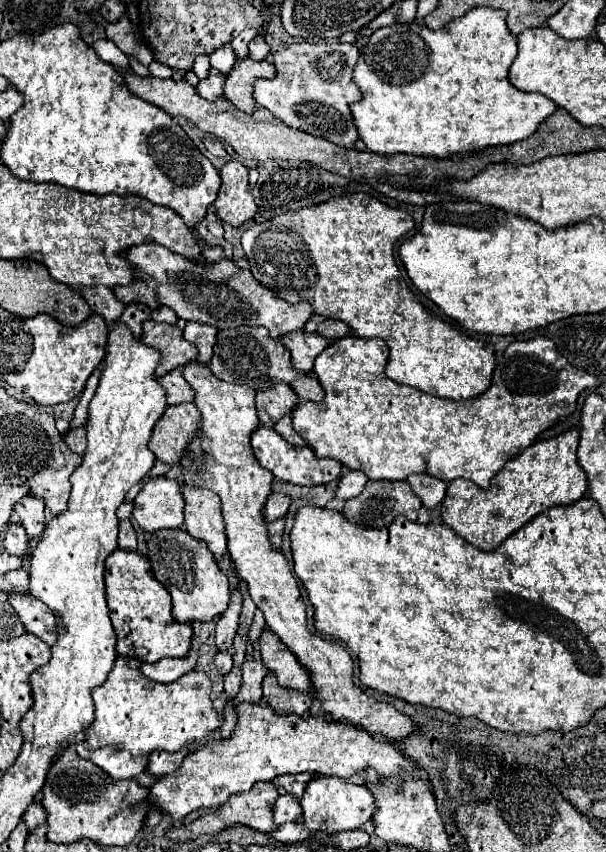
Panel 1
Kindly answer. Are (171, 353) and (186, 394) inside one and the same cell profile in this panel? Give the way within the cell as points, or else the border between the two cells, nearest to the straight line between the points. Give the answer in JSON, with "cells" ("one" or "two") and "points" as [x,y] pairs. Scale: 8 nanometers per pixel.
{"cells":"two","points":[[159,378],[164,377],[164,375],[167,375],[168,373],[170,373],[170,371],[173,371],[174,369],[181,368]]}

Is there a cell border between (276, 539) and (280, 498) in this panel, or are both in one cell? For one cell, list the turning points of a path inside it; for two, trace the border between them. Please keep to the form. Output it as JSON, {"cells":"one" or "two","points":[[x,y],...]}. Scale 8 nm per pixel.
{"cells":"two","points":[[267,525],[271,525],[274,521],[277,521],[279,518],[282,518],[284,516]]}

